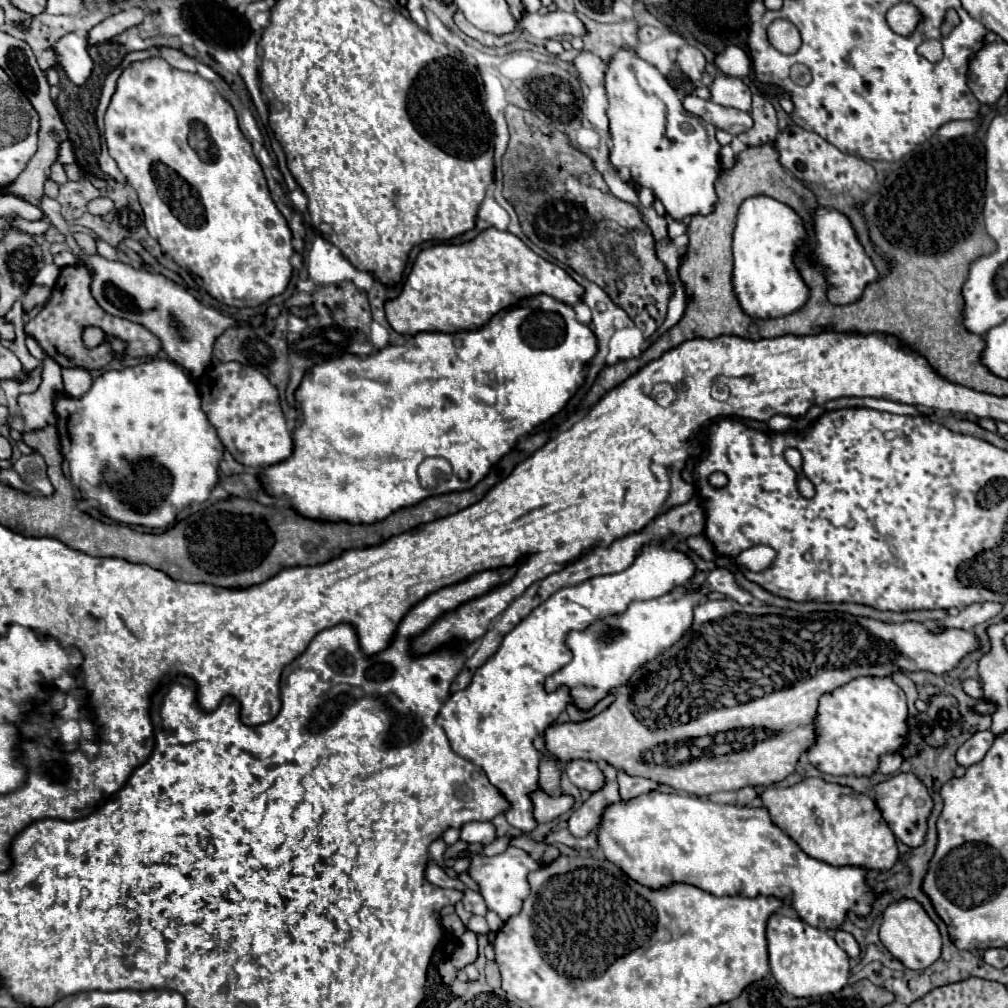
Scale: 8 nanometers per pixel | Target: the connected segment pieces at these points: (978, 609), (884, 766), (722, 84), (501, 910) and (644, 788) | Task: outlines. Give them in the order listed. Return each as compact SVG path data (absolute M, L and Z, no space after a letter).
M975 602L967 608L963 608L957 616L947 616L943 622L933 622L931 628L933 630L937 630L937 628L965 628L965 630L971 630L973 626L995 618L1001 610L1003 610L1003 604Z
M885 754L885 756L881 756L879 770L883 774L895 774L901 764L903 764L903 756L901 754Z
M719 76L711 84L711 100L721 106L731 106L737 110L751 110L751 90L741 78Z
M511 846L503 854L497 854L493 858L473 856L471 866L469 866L469 874L479 884L479 888L481 888L479 892L483 896L487 908L497 912L501 916L501 920L509 920L511 916L521 912L523 900L529 896L527 876L529 876L529 872L533 872L537 868L539 868L539 864L531 856L527 856L523 850Z
M625 772L617 774L617 782L619 782L619 794L621 794L621 802L633 800L641 794L647 794L651 790L655 790L659 784L647 778L637 778L637 776L627 776Z

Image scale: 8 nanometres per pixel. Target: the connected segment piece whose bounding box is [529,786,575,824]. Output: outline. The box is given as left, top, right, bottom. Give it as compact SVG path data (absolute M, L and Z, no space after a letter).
M537 786L533 792L529 792L529 798L531 798L534 806L533 815L539 824L551 822L553 818L571 810L571 806L575 802L575 798L569 794L563 794L563 792L547 794L541 786Z

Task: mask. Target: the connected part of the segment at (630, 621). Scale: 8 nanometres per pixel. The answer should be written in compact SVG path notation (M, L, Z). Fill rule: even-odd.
M713 568L699 594L691 594L685 586L681 586L661 598L645 602L635 600L629 604L625 614L597 620L583 632L571 632L567 636L567 646L573 652L573 660L557 674L547 678L545 688L555 690L557 686L567 684L571 688L573 702L581 710L589 710L607 692L621 692L639 666L643 666L647 660L653 660L661 650L673 646L683 636L683 632L693 622L693 606L711 590L727 594L743 605L750 604L753 600L748 591L739 588L737 578L729 568Z

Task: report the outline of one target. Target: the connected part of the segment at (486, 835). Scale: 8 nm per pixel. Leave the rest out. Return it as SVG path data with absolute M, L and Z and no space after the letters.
M469 822L461 828L461 840L467 844L491 844L495 840L495 826L491 822Z

